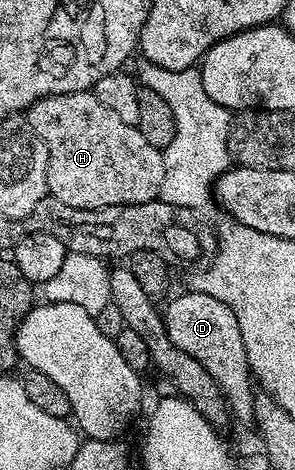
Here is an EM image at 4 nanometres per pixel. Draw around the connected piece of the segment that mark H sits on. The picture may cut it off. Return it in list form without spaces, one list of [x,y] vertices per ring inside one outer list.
[[[90,90],[47,95],[24,110],[23,116],[29,128],[43,139],[47,147],[48,196],[59,199],[59,203],[67,203],[67,207],[76,209],[117,209],[125,207],[121,205],[145,207],[160,198],[165,170],[164,152],[151,147],[136,125],[123,123],[123,119],[119,119],[119,115],[105,104],[99,103]]]

